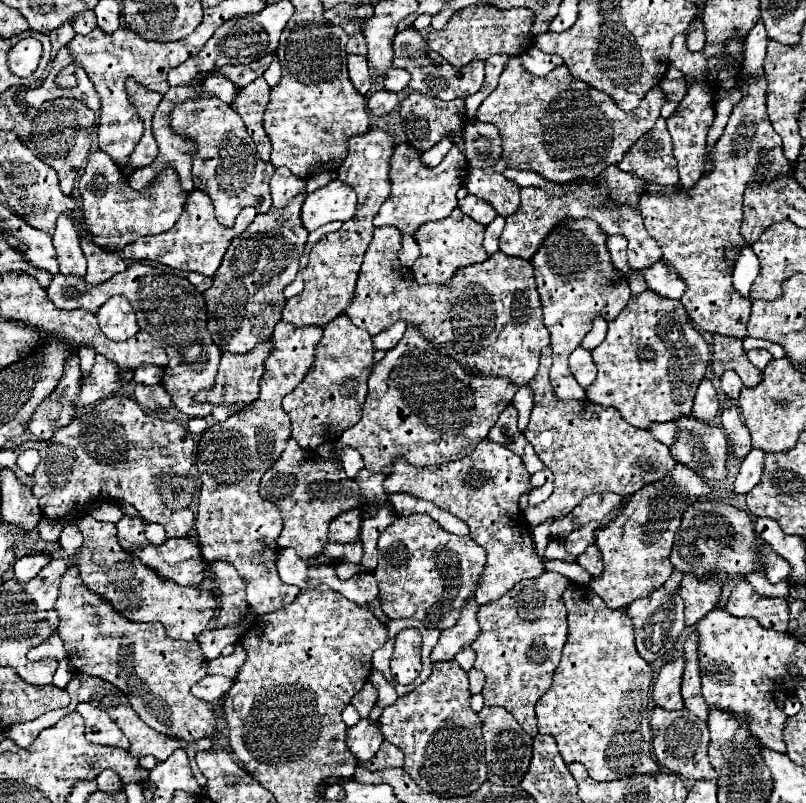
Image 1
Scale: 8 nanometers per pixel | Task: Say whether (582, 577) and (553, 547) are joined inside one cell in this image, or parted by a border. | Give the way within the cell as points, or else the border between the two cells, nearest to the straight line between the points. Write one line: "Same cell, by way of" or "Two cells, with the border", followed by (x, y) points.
Two cells, with the border (544, 557), (547, 559), (563, 560), (566, 562), (575, 561)

